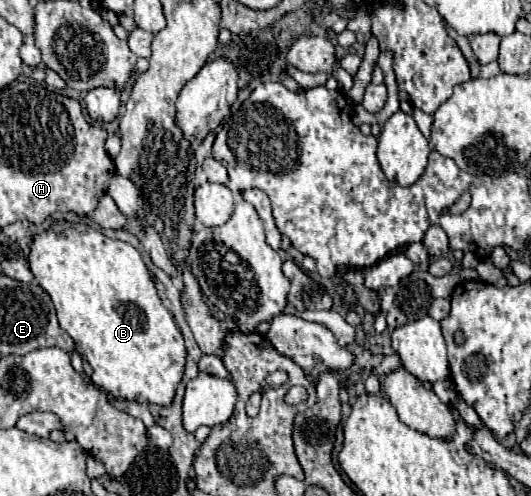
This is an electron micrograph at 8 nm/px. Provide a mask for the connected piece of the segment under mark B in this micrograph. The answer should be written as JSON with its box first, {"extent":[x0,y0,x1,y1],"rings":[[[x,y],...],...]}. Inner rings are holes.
{"extent":[28,223,186,405],"rings":[[[74,223],[62,231],[44,231],[32,239],[28,267],[38,279],[40,287],[50,295],[60,327],[74,339],[76,351],[82,355],[84,373],[114,399],[148,401],[170,405],[176,385],[184,373],[186,347],[174,317],[162,305],[150,271],[146,269],[140,253],[118,239],[102,235],[98,229]]]}

